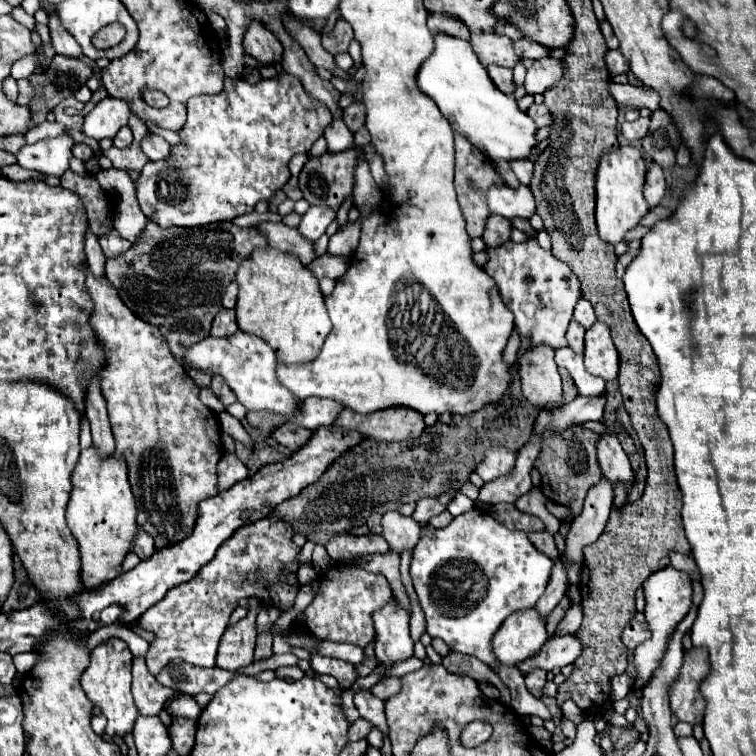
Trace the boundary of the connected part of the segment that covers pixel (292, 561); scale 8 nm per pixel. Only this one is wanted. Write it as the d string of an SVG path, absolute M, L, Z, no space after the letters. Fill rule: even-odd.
M262 518L238 528L238 532L234 532L230 540L218 548L210 564L202 566L200 572L186 584L178 584L169 590L158 606L140 616L138 626L154 632L154 642L146 654L150 674L158 676L176 658L194 666L212 668L218 642L240 598L256 596L280 610L290 608L298 592L296 554L298 548L292 544L290 528L286 528L286 524L278 524L278 520L270 524L270 520Z

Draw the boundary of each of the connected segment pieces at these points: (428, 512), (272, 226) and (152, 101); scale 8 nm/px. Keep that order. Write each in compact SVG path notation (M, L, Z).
M452 488L440 496L434 496L434 498L422 498L416 502L416 508L412 515L412 518L420 524L420 526L426 526L428 520L440 512L446 510L448 502L454 498L454 494L458 492L458 488Z
M282 222L259 223L258 228L260 228L260 232L264 232L268 236L270 246L276 246L276 248L280 248L284 252L300 256L300 260L304 264L310 264L312 260L318 258L316 250L314 250L314 242L308 240L306 236L302 236L296 228L286 226Z
M148 90L148 92L144 92L142 96L144 96L144 100L146 100L150 106L156 106L156 108L164 108L164 106L168 104L166 94L162 94L162 92L158 92L158 90Z

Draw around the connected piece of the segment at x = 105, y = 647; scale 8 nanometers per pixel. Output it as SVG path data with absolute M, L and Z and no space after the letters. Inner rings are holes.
M110 638L90 652L90 666L82 674L82 688L86 696L108 718L108 726L104 730L108 736L124 738L126 734L132 732L134 720L138 718L138 708L130 692L130 684L132 684L130 670L132 670L132 652L128 650L128 644L124 640Z

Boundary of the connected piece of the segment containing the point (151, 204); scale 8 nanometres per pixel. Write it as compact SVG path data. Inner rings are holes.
M282 72L272 80L260 80L256 84L244 78L226 78L220 94L188 100L188 120L178 132L182 142L172 146L168 158L158 162L150 160L142 168L136 182L138 204L146 218L158 222L162 228L234 220L236 216L252 212L258 202L268 202L272 194L290 180L290 158L298 152L308 152L330 122L330 112L314 104L314 100L306 96L300 80L292 74Z

